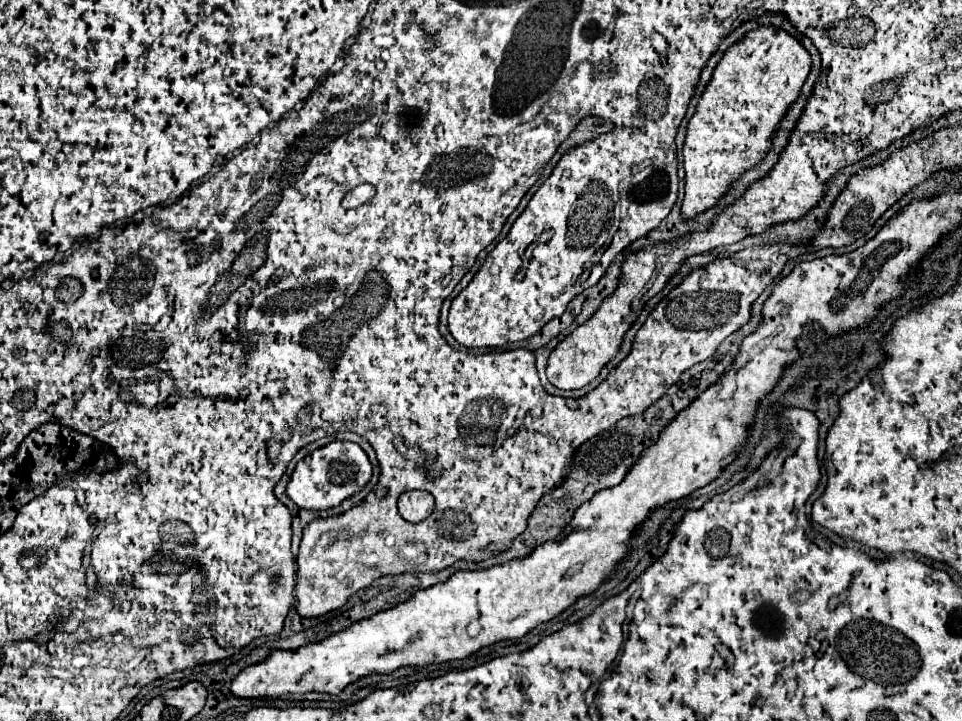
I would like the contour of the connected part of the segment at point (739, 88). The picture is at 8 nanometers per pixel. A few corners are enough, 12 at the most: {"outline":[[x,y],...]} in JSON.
{"outline":[[760,26],[720,60],[684,142],[684,220],[764,160],[810,74]]}

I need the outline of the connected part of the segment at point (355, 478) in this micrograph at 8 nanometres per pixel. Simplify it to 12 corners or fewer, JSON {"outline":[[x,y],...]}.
{"outline":[[330,442],[300,460],[286,496],[326,510],[372,478],[366,452]]}

